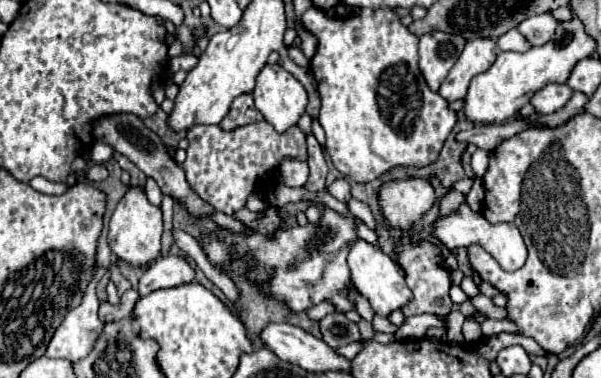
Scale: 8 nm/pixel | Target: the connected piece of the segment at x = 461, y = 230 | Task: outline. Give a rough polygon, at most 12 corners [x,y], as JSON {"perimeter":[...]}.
{"perimeter":[[466,203],[436,219],[448,249],[480,245],[506,271],[526,261],[516,225],[490,223]]}

